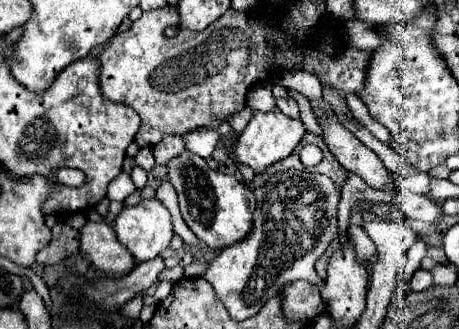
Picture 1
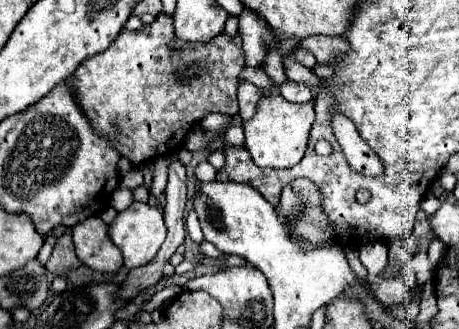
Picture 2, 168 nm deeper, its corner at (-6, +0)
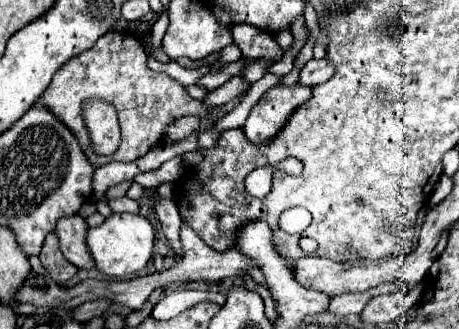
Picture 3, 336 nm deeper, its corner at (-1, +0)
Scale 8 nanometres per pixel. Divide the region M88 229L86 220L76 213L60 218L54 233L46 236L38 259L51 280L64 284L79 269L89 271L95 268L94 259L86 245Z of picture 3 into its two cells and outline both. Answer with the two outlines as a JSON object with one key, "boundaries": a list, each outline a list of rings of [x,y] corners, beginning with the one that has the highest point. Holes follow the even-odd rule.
{"boundaries":[[[[76,214],[60,218],[55,226],[54,233],[58,236],[59,248],[62,255],[76,268],[87,271],[95,268],[94,259],[86,245],[88,233],[86,220]]],[[[55,233],[46,236],[38,259],[51,280],[59,284],[64,284],[79,271],[79,268],[68,262],[60,252],[58,236]]]]}

